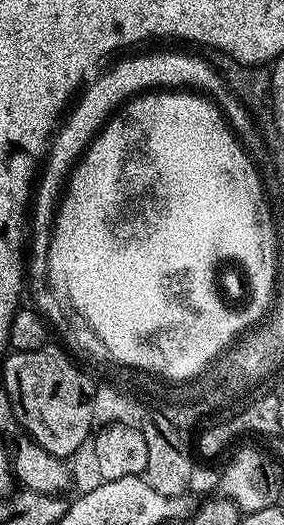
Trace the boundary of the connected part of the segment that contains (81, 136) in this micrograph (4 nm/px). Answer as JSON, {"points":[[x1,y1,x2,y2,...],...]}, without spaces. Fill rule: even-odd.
{"points":[[154,52,151,56,130,56,127,60,120,61,111,72,104,73,99,80,92,80,85,85,86,93,84,93,84,88,81,95,77,97,79,100,78,105,74,108,74,113,70,117,68,117,69,115,65,117,66,125,64,125,64,120,48,148,50,161,46,164,42,185,39,188,37,185,36,195,32,200,34,237,31,240,29,237,28,240,28,276,30,280,33,280,35,276,42,276,42,252,49,250,56,205,59,203,64,181,69,177,76,161,86,151,90,141,98,135,102,125,131,98,149,93,153,89,192,87,204,92,214,92,214,97,218,96,218,100,222,100,222,106,226,104,230,116,234,116,233,124,238,124,238,128,242,128,242,132,246,132,246,122,252,118,250,113,242,107,238,97,234,95,234,91,226,85,221,74,215,70,213,63,209,59,201,60,198,56,189,56,186,52]]}

